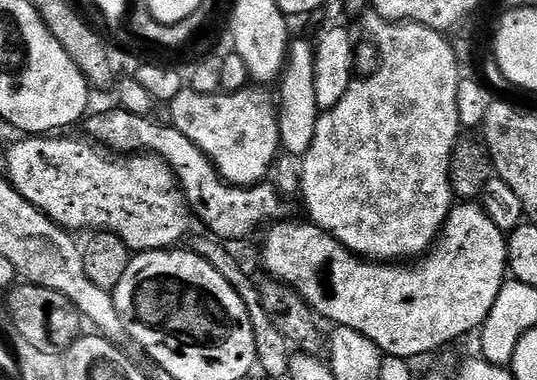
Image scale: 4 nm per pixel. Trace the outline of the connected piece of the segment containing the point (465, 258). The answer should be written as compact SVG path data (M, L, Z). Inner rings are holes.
M476 203L453 204L452 210L449 211L448 217L444 221L444 227L440 231L440 236L436 239L436 244L427 253L423 254L422 259L417 260L415 263L381 263L379 261L369 261L365 258L357 257L346 246L335 241L329 233L324 232L323 229L319 229L317 225L311 223L299 225L296 221L288 220L281 219L275 222L263 234L263 236L265 235L264 246L260 249L260 257L264 260L264 269L266 271L264 273L269 278L276 278L276 280L281 281L283 284L289 285L311 307L317 318L324 321L325 319L332 321L331 324L333 326L340 326L361 332L362 335L372 340L384 355L413 359L412 357L420 357L423 353L432 353L435 349L440 349L443 345L448 345L451 341L456 341L459 337L466 336L467 333L473 332L472 334L475 334L483 326L484 320L490 315L490 311L494 307L494 303L498 299L498 295L502 291L504 282L510 273L508 267L508 238L506 233L495 226L490 219L490 215L486 215L483 207Z

